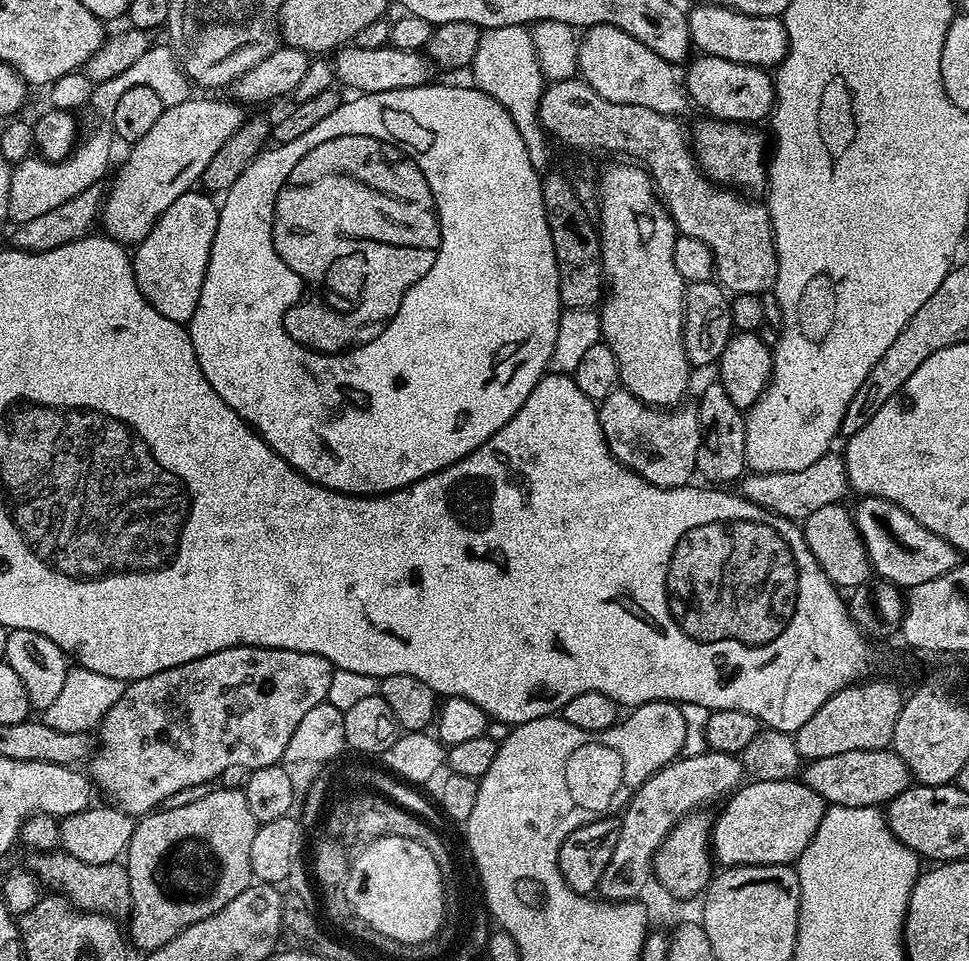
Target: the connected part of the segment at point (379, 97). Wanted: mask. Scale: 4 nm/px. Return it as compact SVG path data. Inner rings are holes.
M429 82L422 88L410 90L369 92L357 95L355 97L357 100L345 99L338 106L338 110L330 114L330 118L318 122L318 126L314 126L314 130L309 130L307 134L302 134L302 138L294 138L294 142L265 147L260 155L254 158L254 162L250 162L246 170L242 170L242 178L238 178L238 182L234 182L234 186L230 186L227 192L223 193L222 203L219 205L218 230L214 234L210 262L202 282L200 304L186 325L190 342L194 346L194 354L198 358L198 366L202 366L206 382L210 382L214 390L218 390L218 398L222 398L222 402L226 402L226 406L230 406L230 410L237 412L247 424L251 424L261 438L290 467L301 472L313 484L320 484L323 488L335 492L344 492L347 496L382 496L385 492L408 488L414 482L440 472L446 466L478 450L482 442L486 442L486 438L502 430L502 426L506 426L506 422L510 422L510 418L514 418L514 414L522 410L522 402L530 398L530 390L534 390L534 386L538 386L540 379L549 371L554 354L554 342L558 338L558 322L562 311L558 262L554 258L554 242L550 238L550 226L546 222L540 185L541 173L534 170L530 154L526 154L526 142L522 134L518 134L518 126L514 126L510 114L506 114L501 104L494 102L494 98L490 98L475 86L451 88L448 84L436 83Z

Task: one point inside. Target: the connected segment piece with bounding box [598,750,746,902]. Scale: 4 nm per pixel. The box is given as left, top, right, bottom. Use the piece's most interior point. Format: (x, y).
(684, 786)

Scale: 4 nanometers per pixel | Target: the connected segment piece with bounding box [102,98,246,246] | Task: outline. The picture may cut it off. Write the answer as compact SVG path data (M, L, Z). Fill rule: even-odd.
M190 98L165 107L154 127L127 149L128 161L111 177L112 188L110 184L102 205L102 228L104 224L107 235L125 246L141 244L174 201L197 187L210 158L222 150L222 142L246 123L245 109L231 103Z

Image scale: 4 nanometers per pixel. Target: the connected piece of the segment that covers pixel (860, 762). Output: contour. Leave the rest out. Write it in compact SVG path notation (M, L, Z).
M891 747L878 750L849 750L846 754L834 754L830 758L807 761L802 768L802 782L831 806L887 806L913 783L912 772L898 758Z

